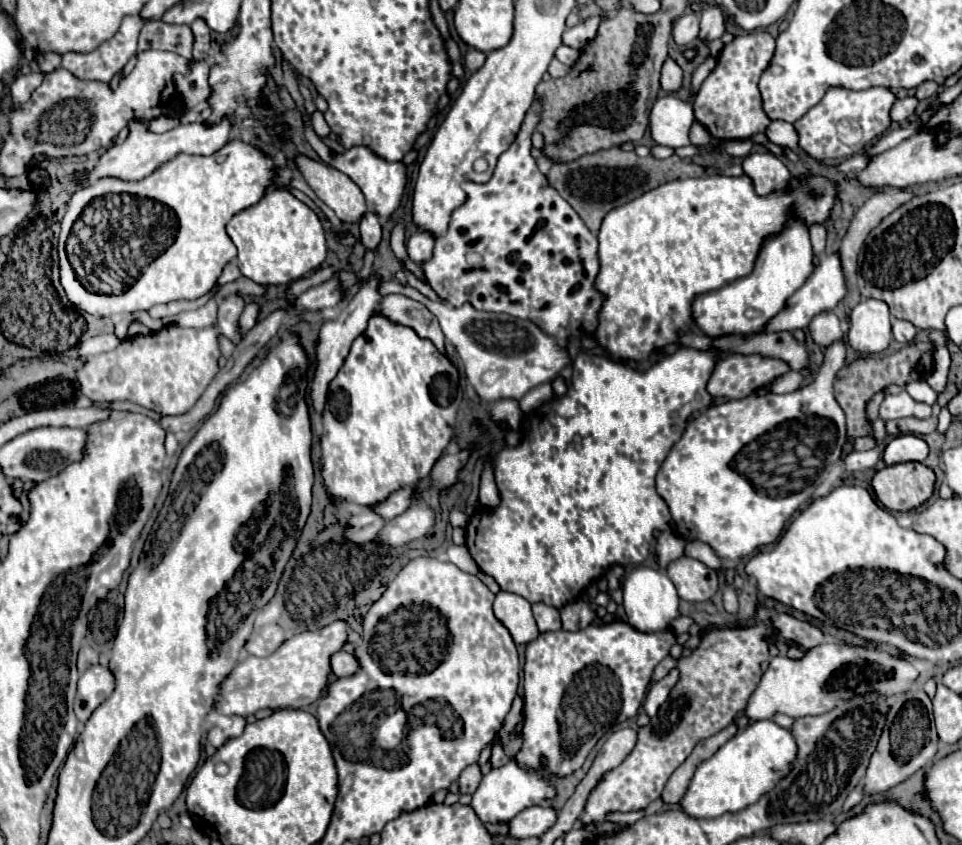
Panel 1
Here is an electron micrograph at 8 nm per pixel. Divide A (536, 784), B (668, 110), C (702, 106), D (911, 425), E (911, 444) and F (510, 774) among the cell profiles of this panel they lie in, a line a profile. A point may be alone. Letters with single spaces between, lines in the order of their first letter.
A F
B
C
D
E

